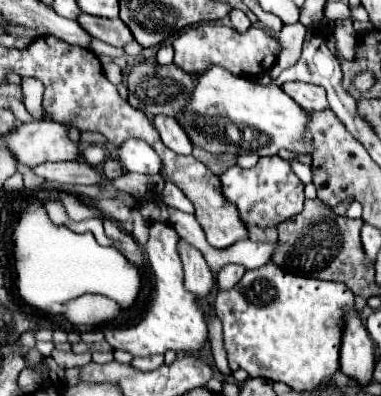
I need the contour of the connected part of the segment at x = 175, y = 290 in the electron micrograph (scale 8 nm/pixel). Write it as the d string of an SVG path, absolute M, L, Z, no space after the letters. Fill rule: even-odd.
M152 224L150 226L150 240L144 244L146 256L150 258L150 268L154 270L154 284L156 294L148 306L146 318L142 318L134 326L106 326L102 332L106 342L114 350L126 350L132 356L152 356L152 354L166 354L174 350L176 354L194 354L204 348L208 340L206 320L198 298L184 288L184 272L182 262L178 256L178 234L170 224Z

